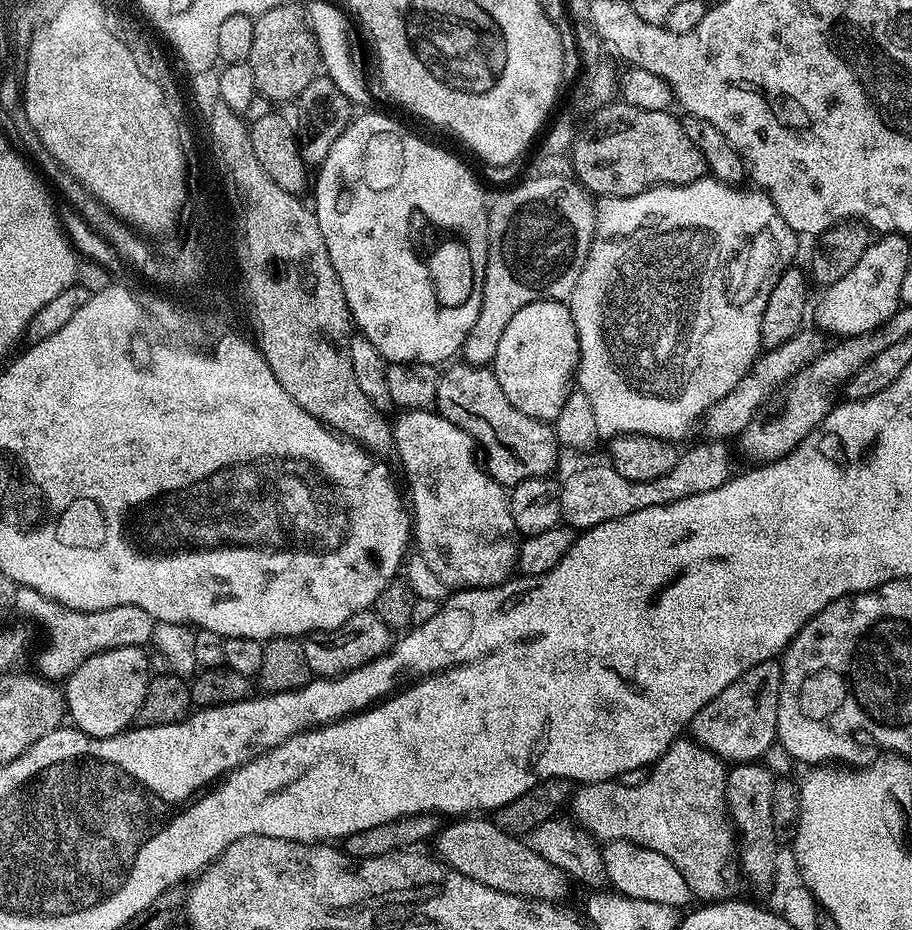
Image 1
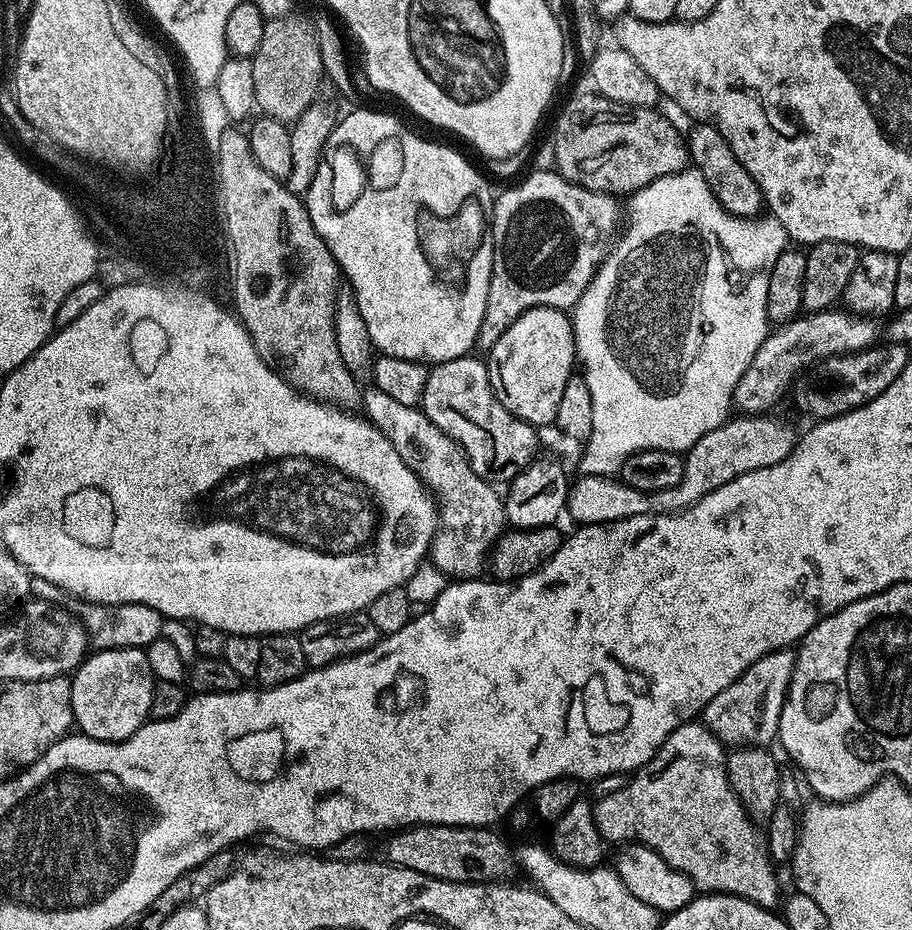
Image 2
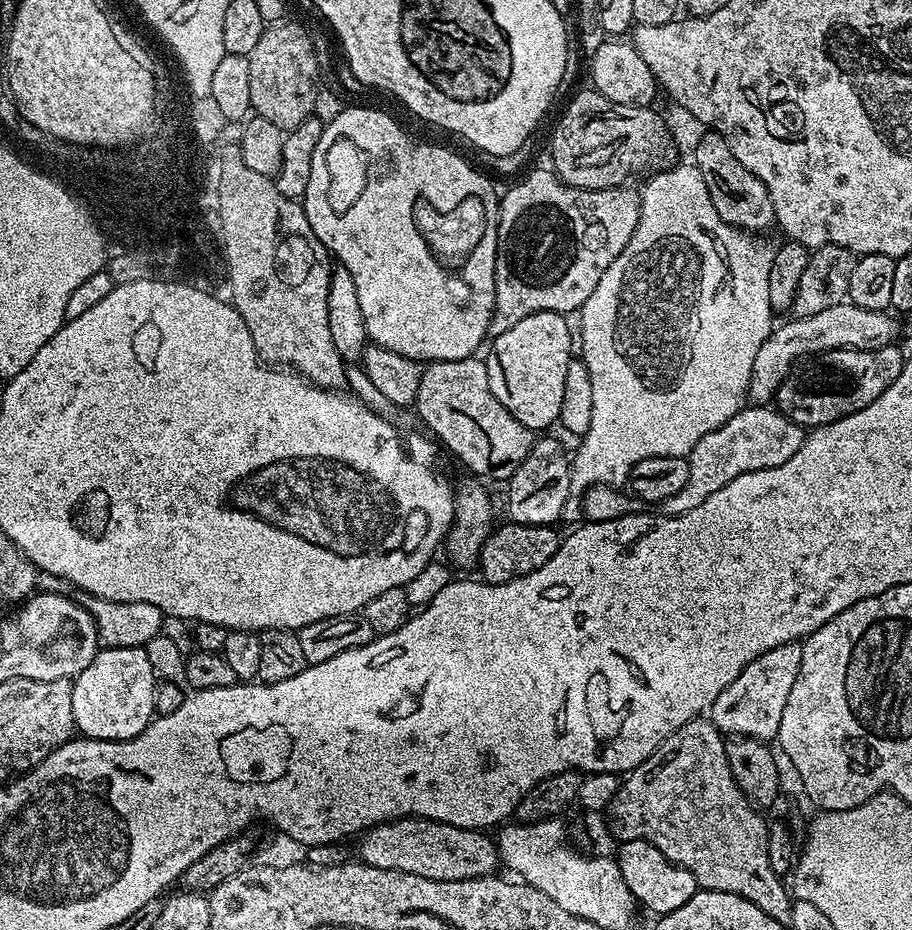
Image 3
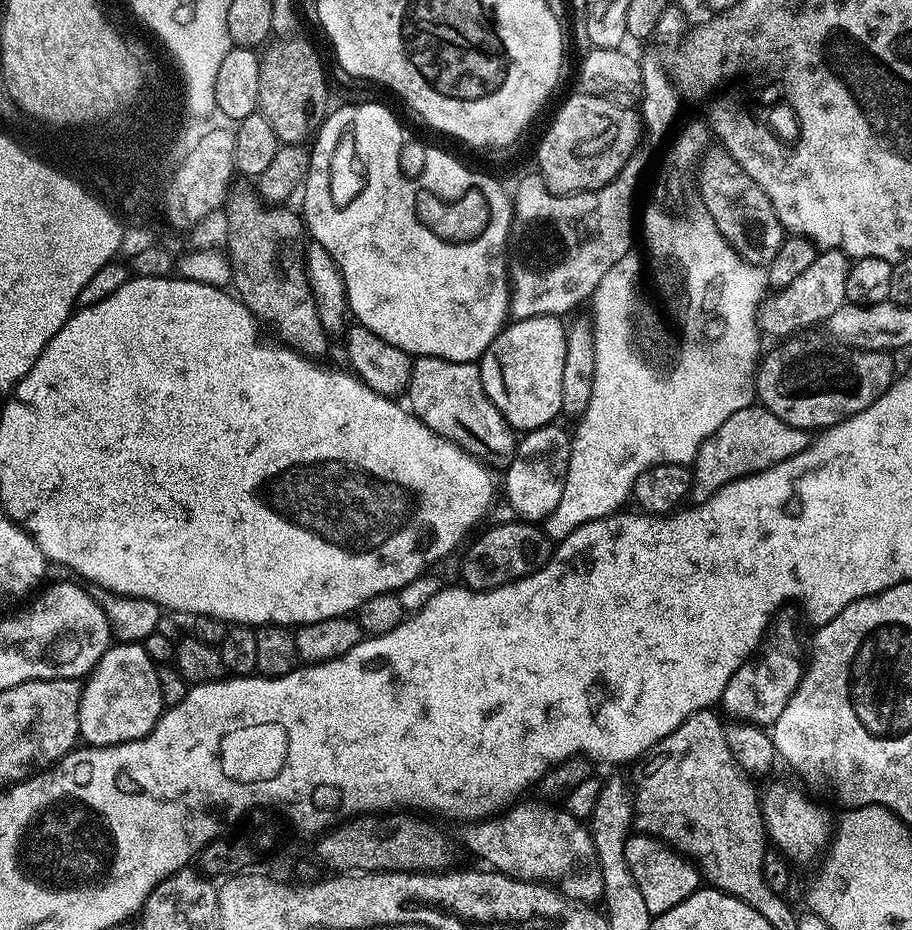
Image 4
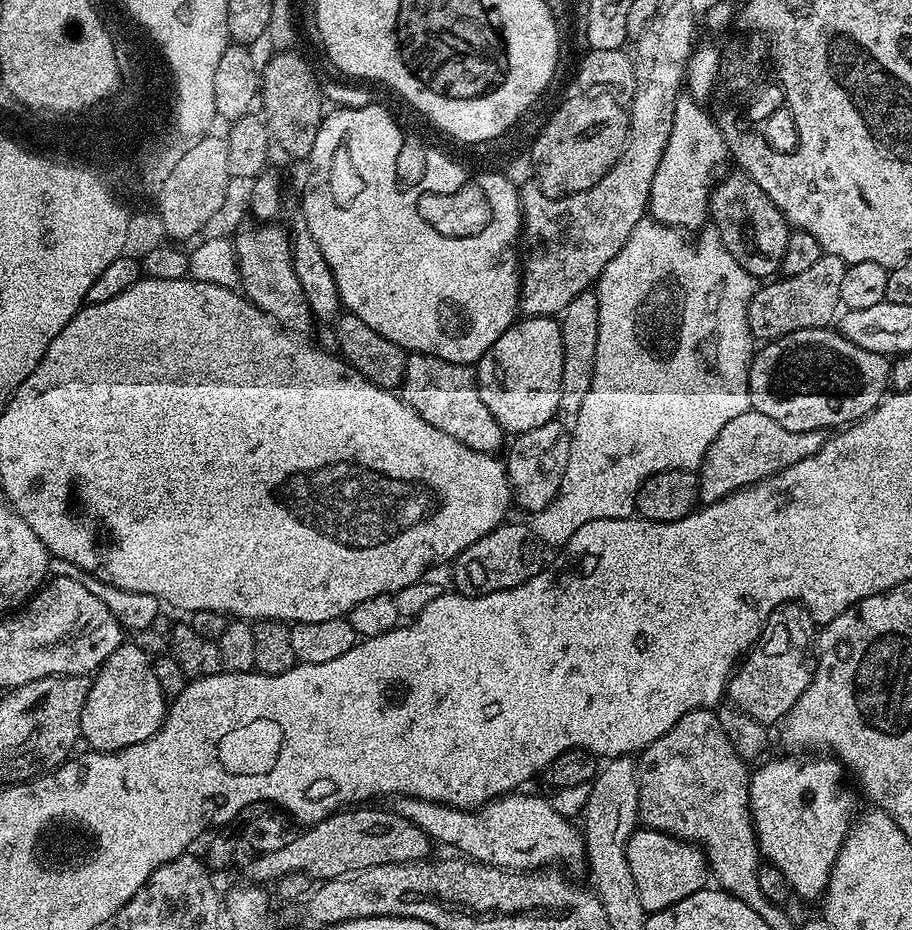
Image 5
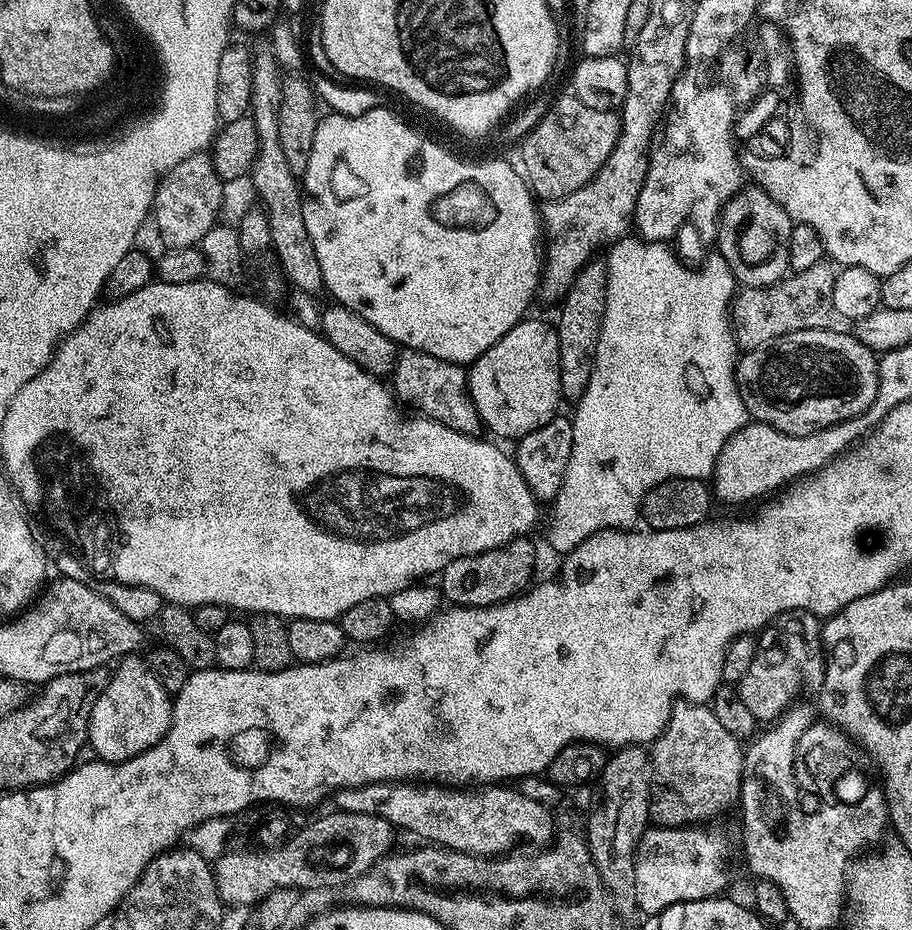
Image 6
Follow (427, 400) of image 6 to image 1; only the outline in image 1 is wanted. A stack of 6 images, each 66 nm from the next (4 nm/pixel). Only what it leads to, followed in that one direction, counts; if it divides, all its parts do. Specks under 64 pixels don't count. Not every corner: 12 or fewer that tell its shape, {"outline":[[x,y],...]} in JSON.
{"outline":[[491,367],[440,372],[435,411],[472,436],[500,485],[548,476],[553,425],[502,394]]}

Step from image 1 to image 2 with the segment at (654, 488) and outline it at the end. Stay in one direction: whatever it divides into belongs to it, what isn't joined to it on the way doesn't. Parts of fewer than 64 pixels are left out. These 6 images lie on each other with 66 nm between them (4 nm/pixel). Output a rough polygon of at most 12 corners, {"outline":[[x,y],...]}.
{"outline":[[740,414],[684,456],[682,478],[643,492],[612,476],[568,489],[577,525],[682,512],[782,462],[798,432]]}

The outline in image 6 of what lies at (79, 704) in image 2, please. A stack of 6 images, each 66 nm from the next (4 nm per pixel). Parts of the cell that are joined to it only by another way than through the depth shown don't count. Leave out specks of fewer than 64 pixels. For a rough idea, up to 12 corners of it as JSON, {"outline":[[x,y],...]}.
{"outline":[[139,655],[111,669],[88,744],[107,764],[168,732],[173,697]]}

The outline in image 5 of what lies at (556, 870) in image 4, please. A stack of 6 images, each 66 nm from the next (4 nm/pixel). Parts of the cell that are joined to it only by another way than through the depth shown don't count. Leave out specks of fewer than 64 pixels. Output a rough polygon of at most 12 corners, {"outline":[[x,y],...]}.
{"outline":[[413,796],[394,811],[478,864],[535,872],[585,859],[540,796],[481,808]]}

